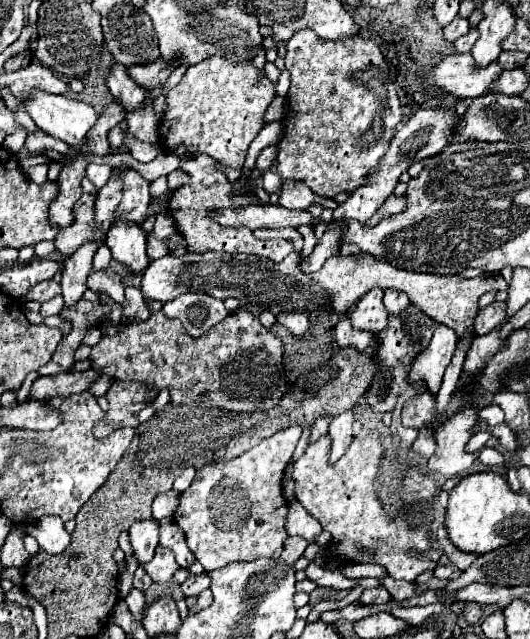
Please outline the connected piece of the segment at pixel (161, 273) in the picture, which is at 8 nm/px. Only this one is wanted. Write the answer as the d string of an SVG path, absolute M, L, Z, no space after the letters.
M289 233L287 239L293 239L295 251L287 255L285 261L273 263L269 259L255 259L251 255L231 255L231 253L191 253L185 245L185 255L177 257L173 253L151 261L147 267L147 273L143 275L141 291L145 299L157 299L157 301L171 301L183 293L191 291L203 291L217 299L229 299L237 297L241 303L249 305L263 305L271 313L279 315L285 311L303 311L309 313L311 309L319 307L327 311L335 311L339 315L347 313L363 293L381 287L385 289L397 289L409 295L411 303L423 313L427 313L437 323L443 323L451 329L455 329L457 337L465 333L465 329L473 329L473 317L477 315L477 301L483 293L498 290L508 291L509 285L499 273L485 273L475 279L463 279L459 275L429 275L429 273L413 273L395 269L385 261L379 261L367 253L349 253L339 257L331 257L323 269L315 273L303 273L299 271L299 263L303 263L301 247L303 239L299 233Z

